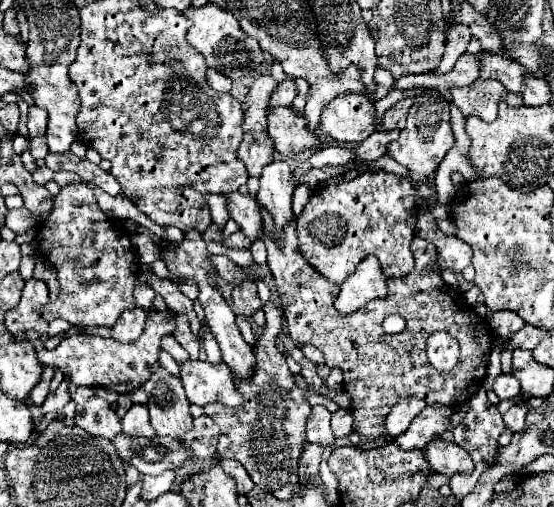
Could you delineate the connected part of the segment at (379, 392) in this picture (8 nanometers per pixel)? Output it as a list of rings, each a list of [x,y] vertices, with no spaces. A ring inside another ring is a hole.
[[[261,210],[261,214],[265,224],[263,242],[267,246],[267,260],[277,282],[277,290],[283,296],[289,334],[299,344],[317,346],[323,352],[325,366],[343,370],[343,390],[351,400],[353,430],[357,434],[367,440],[385,438],[385,418],[401,398],[423,398],[429,406],[459,406],[473,396],[473,392],[481,386],[489,364],[489,324],[485,318],[475,314],[461,292],[443,282],[437,270],[425,272],[425,266],[437,266],[437,250],[433,244],[415,236],[411,242],[411,252],[415,259],[413,272],[403,278],[388,278],[387,298],[372,300],[351,316],[343,316],[333,306],[335,294],[339,294],[339,286],[325,282],[325,278],[311,270],[311,266],[299,254],[295,220],[285,226],[283,240],[275,240],[271,236],[271,214],[265,210]],[[387,314],[401,314],[407,320],[407,326],[401,334],[391,336],[383,332],[381,322]],[[439,330],[449,332],[461,346],[461,364],[449,372],[435,370],[425,356],[427,336]]]

